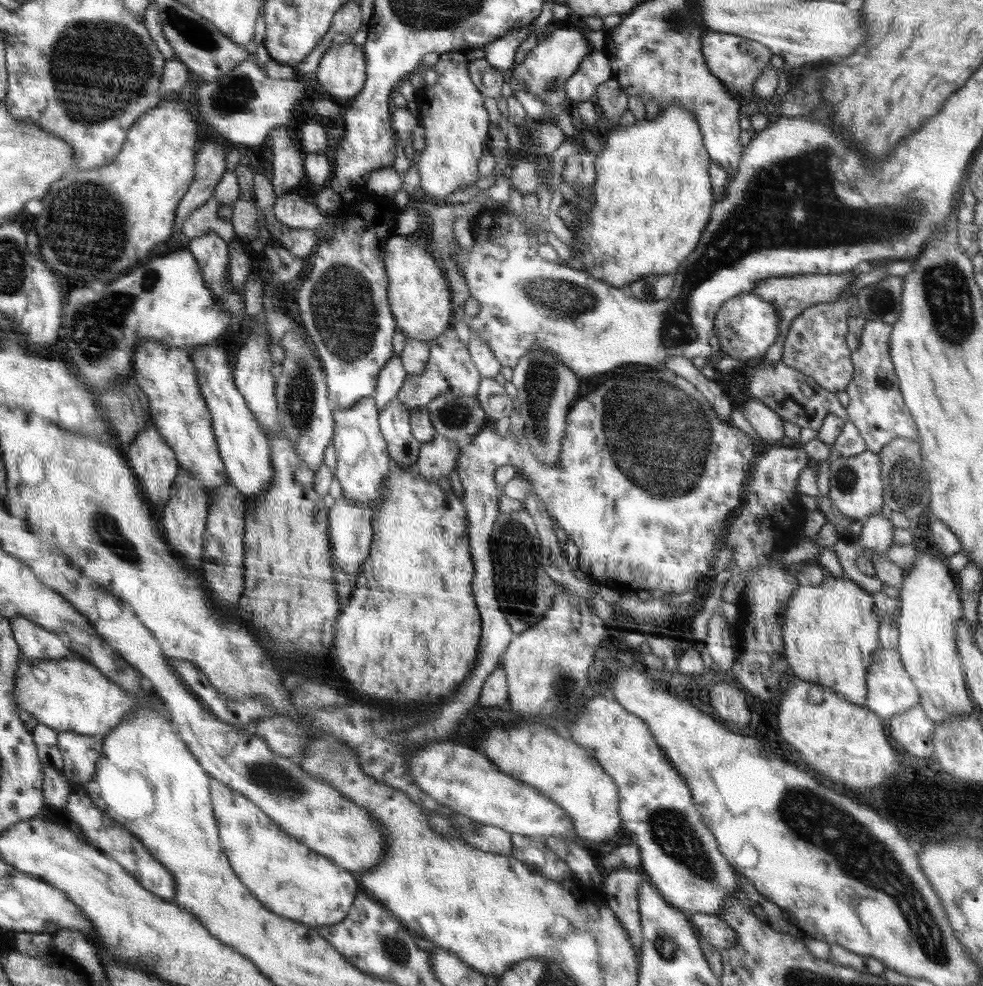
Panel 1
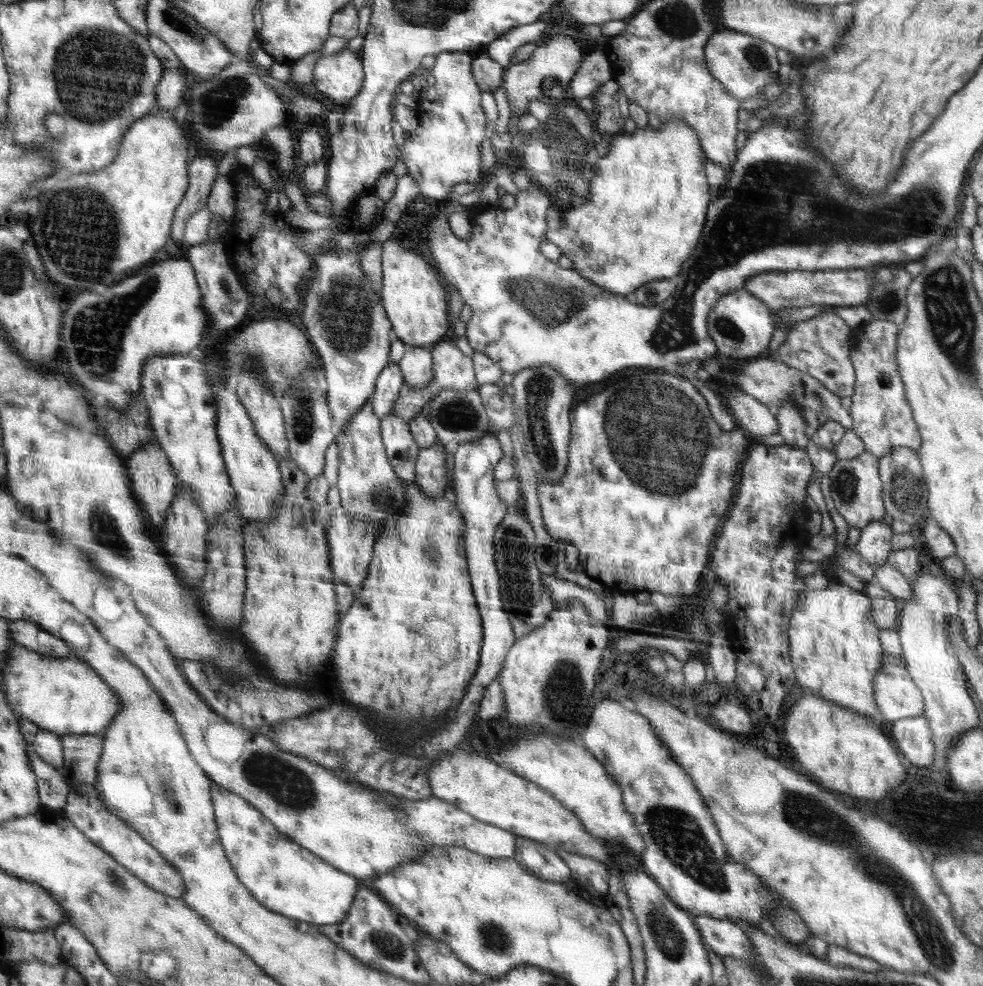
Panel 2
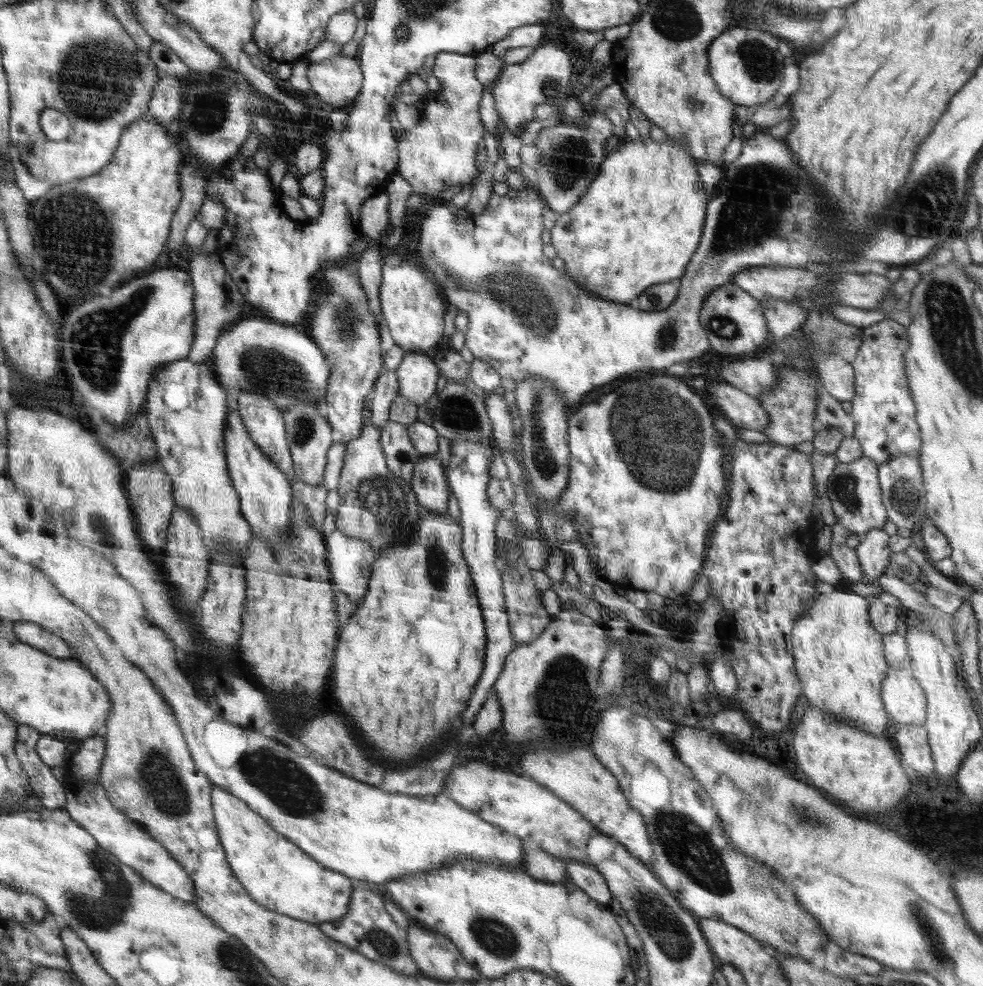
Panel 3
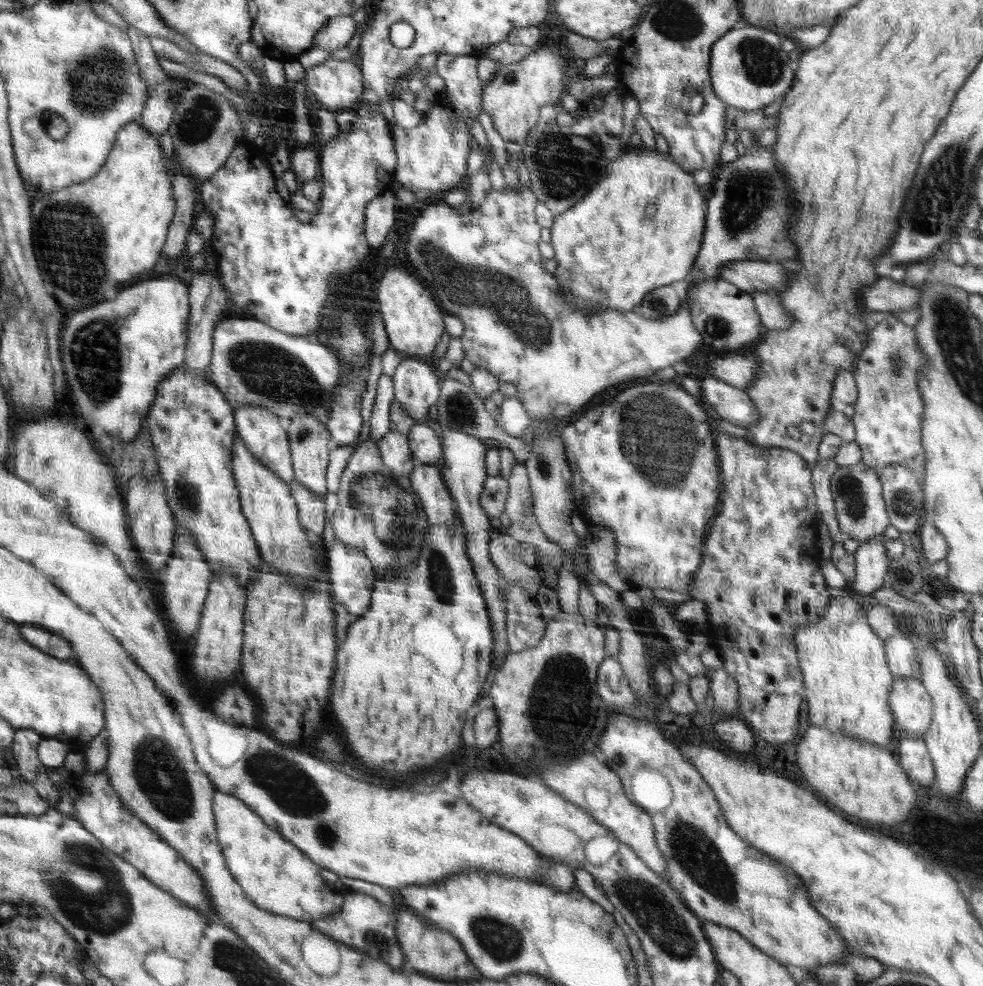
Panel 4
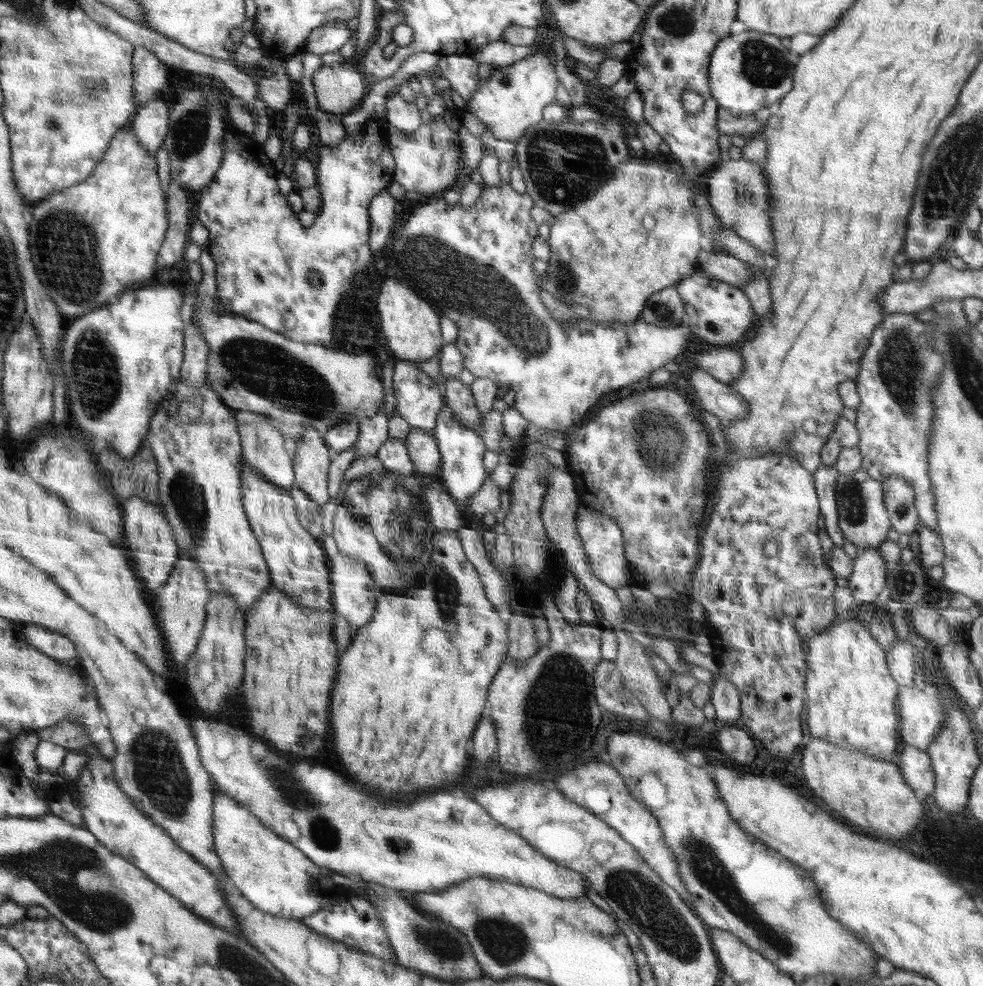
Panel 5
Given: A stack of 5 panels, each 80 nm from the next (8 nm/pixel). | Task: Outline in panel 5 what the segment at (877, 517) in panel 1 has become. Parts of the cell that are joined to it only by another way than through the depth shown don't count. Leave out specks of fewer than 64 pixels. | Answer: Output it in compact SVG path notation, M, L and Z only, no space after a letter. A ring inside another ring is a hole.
M868 547L859 551L853 560L847 586L859 604L882 602L883 595L888 592L887 565L879 548Z

